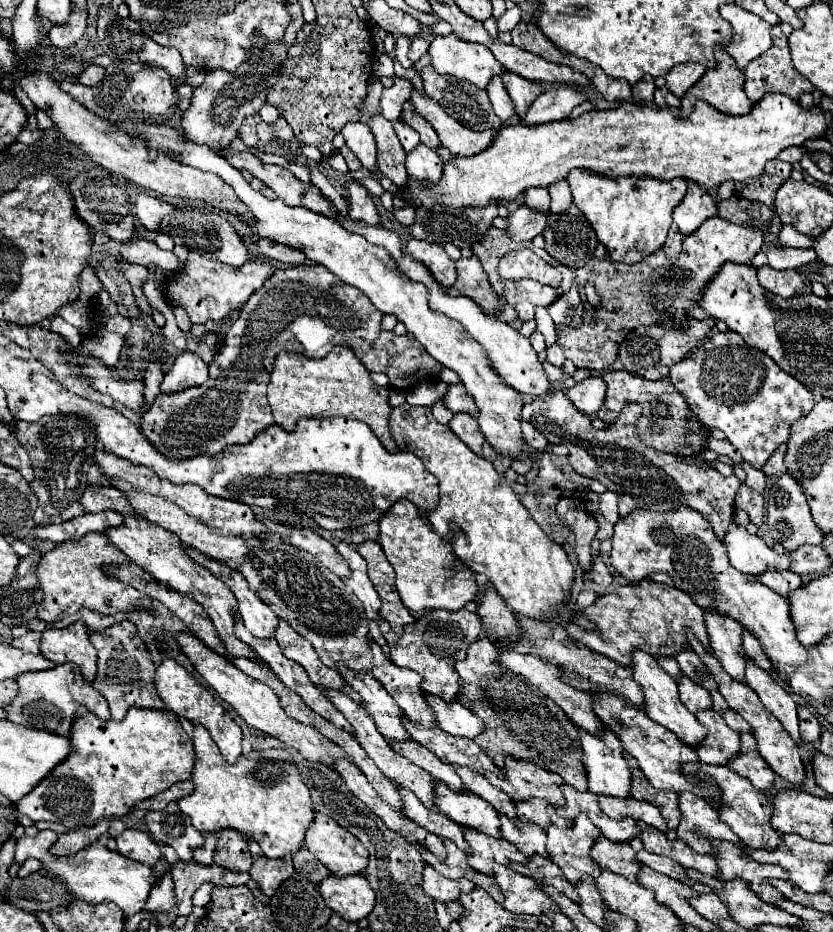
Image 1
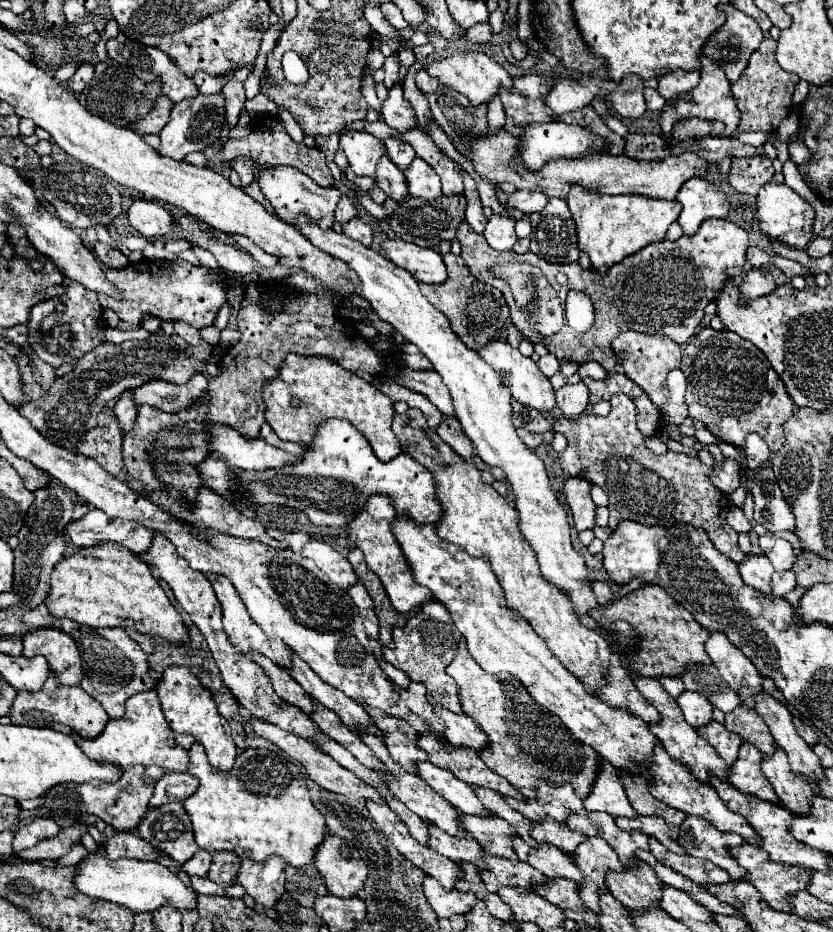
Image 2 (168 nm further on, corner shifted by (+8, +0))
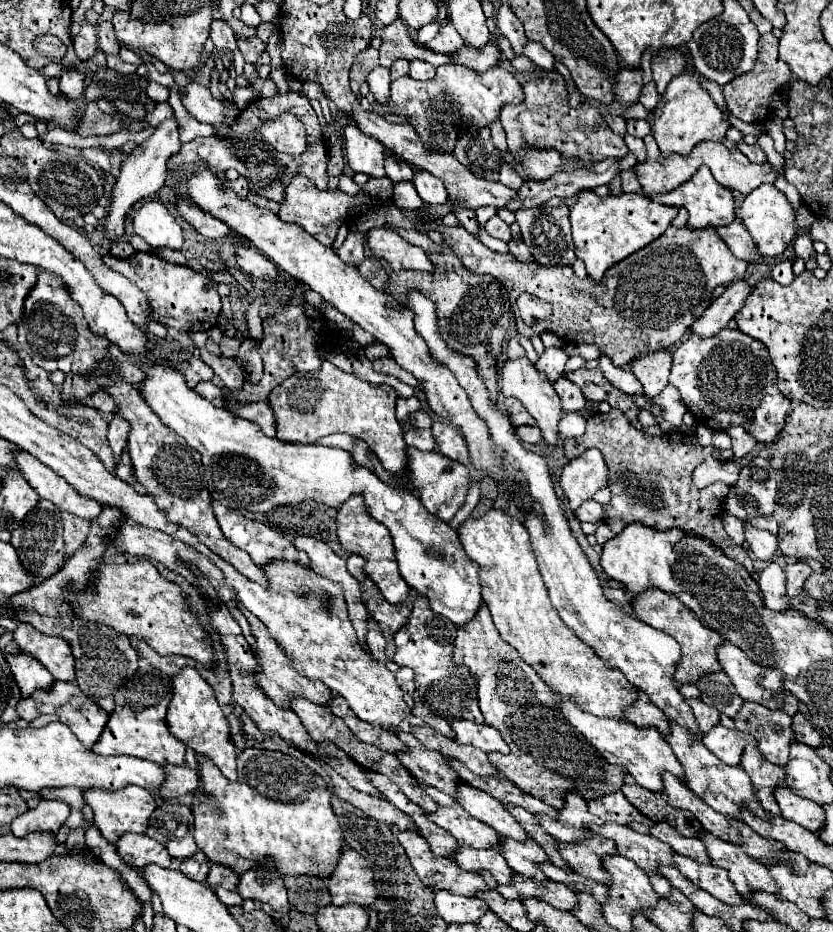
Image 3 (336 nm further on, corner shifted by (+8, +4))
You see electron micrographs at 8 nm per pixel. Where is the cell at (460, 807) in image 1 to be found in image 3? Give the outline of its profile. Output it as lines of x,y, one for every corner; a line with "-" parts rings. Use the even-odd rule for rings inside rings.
505,840
501,844
501,854
505,856
507,864
521,876
527,876
531,880
547,880
547,876
539,870
539,864
549,862
545,850
537,846
535,840
527,842
515,842
515,840

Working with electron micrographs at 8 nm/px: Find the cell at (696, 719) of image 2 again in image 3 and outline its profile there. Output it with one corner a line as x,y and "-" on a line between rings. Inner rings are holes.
687,700
687,704
693,708
693,714
695,714
695,718
697,718
699,728
701,728
703,734
709,732
713,726
719,724
719,716
721,716
721,714
719,714
713,706
707,706
707,704
701,702
701,700

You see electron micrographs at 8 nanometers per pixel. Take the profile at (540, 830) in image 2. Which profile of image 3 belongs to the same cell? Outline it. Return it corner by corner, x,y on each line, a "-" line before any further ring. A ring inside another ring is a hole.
591,830
585,832
579,844
561,844
559,842
559,852
563,860
581,876
609,884
609,872
601,868
601,856
615,856
617,848
613,840
607,840

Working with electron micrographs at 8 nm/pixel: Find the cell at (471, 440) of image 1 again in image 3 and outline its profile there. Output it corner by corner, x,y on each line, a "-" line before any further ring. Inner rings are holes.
435,422
431,426
431,434
439,446
439,452
445,454
451,460
457,460
461,464
469,464
469,452
467,444
461,438
461,432
451,426
449,422

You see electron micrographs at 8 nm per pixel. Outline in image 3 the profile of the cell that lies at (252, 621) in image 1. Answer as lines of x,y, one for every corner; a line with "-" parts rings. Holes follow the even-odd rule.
241,608
245,618
251,624
251,632
257,638
257,654
255,660
259,664
259,672
257,672
257,684
263,688
263,692
281,708
291,708
291,698
307,698
319,706
329,706
327,702
333,698
333,694
329,692
329,688
325,688
319,680
309,680
305,676
301,676
291,664
289,658
285,654
285,650
269,636
265,624
261,624
261,620
257,620
253,614
249,614
245,608

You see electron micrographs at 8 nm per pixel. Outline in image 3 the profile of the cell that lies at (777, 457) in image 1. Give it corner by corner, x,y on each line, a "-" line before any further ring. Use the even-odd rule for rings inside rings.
729,426
727,428
727,434
731,436
731,450
733,450
733,454
737,456
737,458
743,458
743,456
747,456
749,452
753,452
753,448
757,446
757,442
755,442
755,438
751,436
751,434
747,434
745,432
745,428
741,428
741,426

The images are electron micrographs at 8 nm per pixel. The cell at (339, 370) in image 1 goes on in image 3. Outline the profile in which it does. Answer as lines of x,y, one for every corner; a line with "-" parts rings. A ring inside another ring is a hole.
323,362
317,372
293,374
269,394
269,406
275,414
277,438
283,442
317,442
335,432
353,434
369,444
381,466
397,476
407,472
407,444
395,418
397,392
391,386
373,386
353,374
343,372
331,362

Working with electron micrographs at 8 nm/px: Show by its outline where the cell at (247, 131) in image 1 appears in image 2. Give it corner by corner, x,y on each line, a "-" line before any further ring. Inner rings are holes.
229,80
223,86
223,94
227,98
227,128
233,130
239,124
239,114
241,114
243,104
245,104
243,84
241,82
235,82
235,80

